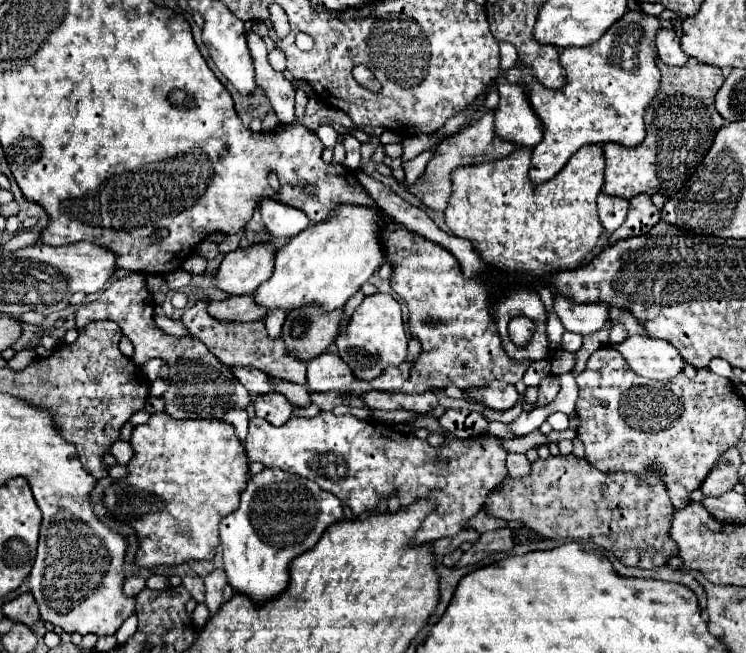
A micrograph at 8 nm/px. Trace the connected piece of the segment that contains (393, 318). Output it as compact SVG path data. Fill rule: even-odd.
M372 294L362 300L354 310L346 330L336 338L338 356L350 366L352 374L360 380L378 378L388 366L398 366L406 360L408 338L404 332L402 310L392 294Z

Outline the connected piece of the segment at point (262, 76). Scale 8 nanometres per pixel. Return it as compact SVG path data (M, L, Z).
M256 32L248 34L248 48L252 54L252 62L254 62L256 86L272 102L272 108L274 108L278 120L284 124L286 122L290 124L294 120L294 88L292 88L292 84L282 76L282 72L276 72L268 64L266 44Z

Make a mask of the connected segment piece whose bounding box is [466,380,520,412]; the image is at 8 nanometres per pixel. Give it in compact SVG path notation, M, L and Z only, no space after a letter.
M504 380L492 382L486 388L466 390L466 394L472 396L472 398L476 398L482 406L490 406L492 410L498 410L498 412L514 408L514 404L520 398L518 392L516 392L516 388L512 384L508 384L508 382L504 382Z

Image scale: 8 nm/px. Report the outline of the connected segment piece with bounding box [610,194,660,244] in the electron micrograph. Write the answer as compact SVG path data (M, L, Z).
M638 194L630 200L630 210L628 210L626 222L616 232L610 234L610 242L614 244L622 238L646 234L658 220L660 220L660 210L652 204L650 196Z

